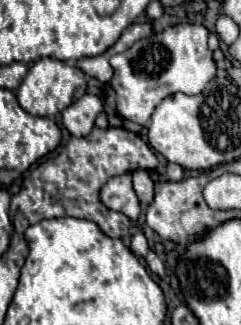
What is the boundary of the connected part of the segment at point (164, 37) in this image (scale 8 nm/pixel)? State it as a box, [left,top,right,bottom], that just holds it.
[108,22,216,126]

